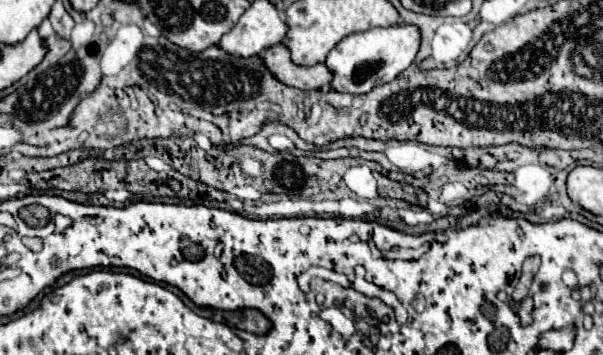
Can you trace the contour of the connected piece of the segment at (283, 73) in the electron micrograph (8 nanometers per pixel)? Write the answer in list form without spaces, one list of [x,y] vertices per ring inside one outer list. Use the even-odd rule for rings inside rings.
[[[275,44],[261,54],[267,70],[279,78],[279,82],[299,88],[299,90],[317,90],[331,82],[331,72],[325,64],[315,66],[297,66],[289,58],[289,50],[283,44]]]

